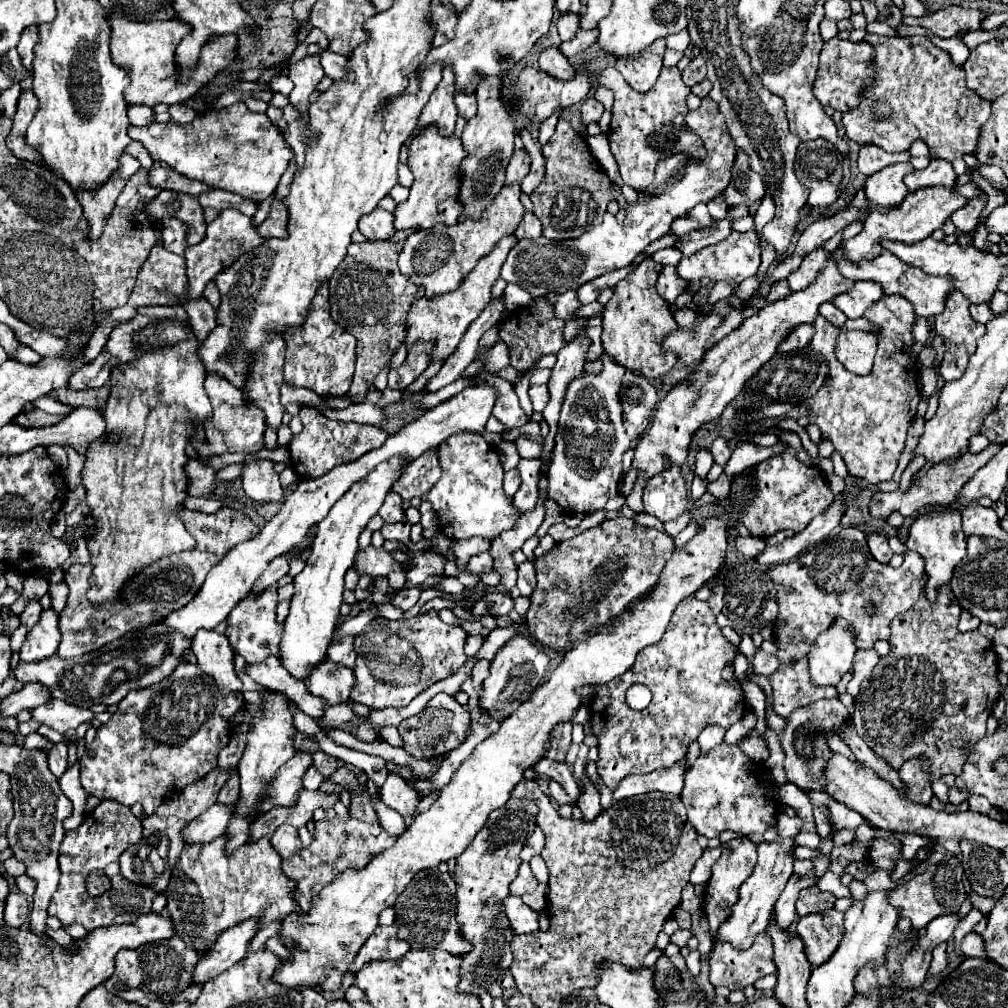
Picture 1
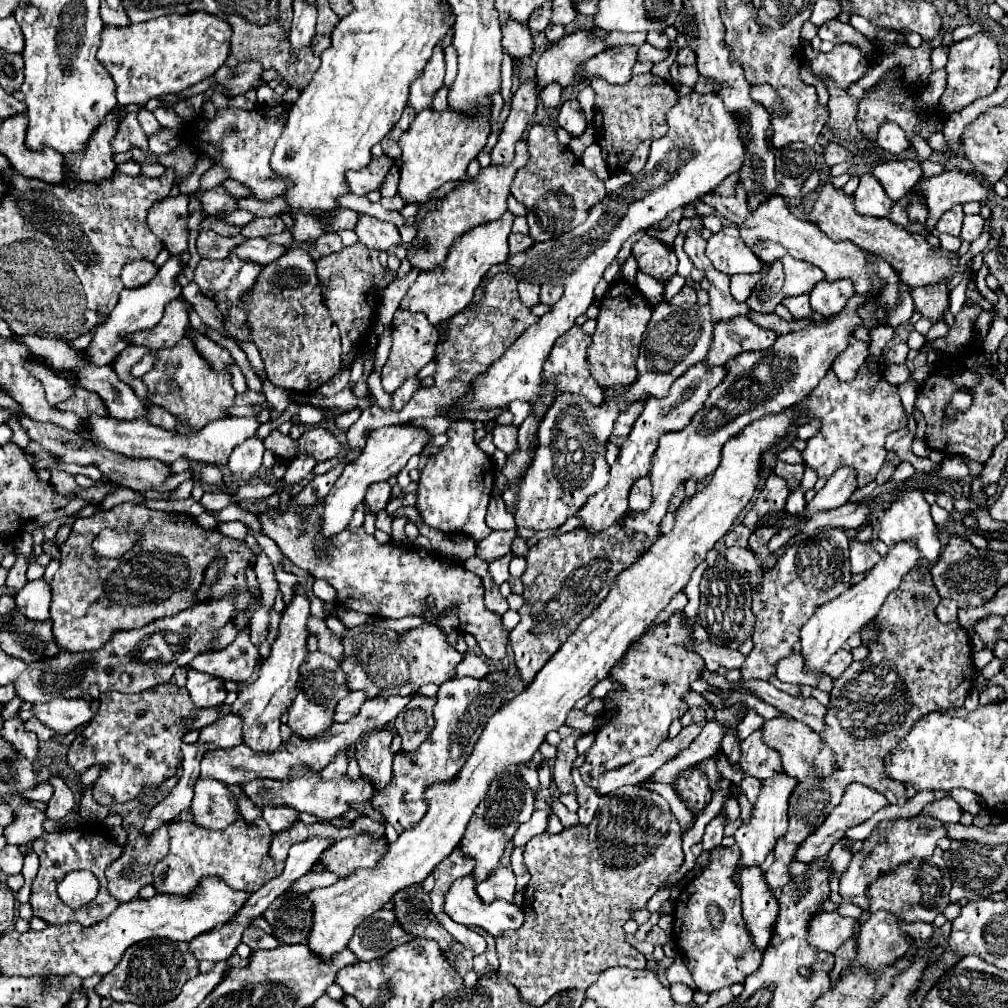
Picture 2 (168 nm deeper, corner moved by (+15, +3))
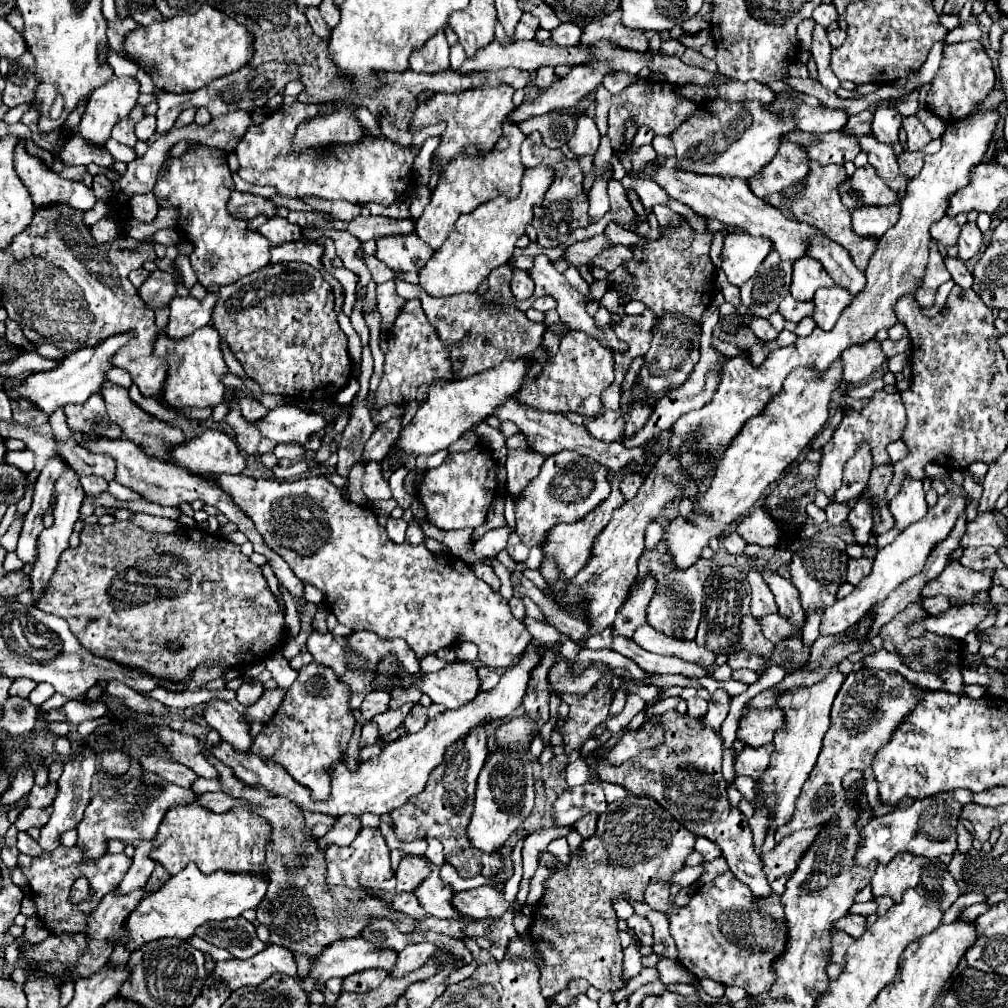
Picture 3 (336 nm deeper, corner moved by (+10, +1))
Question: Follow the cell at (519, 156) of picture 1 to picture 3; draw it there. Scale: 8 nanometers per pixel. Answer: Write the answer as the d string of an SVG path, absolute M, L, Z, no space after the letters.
M539 68L535 72L535 80L533 82L535 82L537 88L549 88L553 84L553 80L555 80L553 68Z

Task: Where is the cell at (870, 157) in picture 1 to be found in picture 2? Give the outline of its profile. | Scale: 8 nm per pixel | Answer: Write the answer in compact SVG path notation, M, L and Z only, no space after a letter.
M828 142L826 146L824 146L824 162L828 164L828 166L834 166L834 164L838 164L838 162L846 162L851 160L853 154L848 151L844 146L838 146L838 144L834 144L834 142Z

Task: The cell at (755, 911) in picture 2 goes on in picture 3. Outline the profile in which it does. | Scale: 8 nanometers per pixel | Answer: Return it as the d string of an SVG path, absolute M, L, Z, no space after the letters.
M675 710L653 716L653 720L665 722L665 742L657 746L657 750L637 754L637 758L631 758L621 766L593 762L593 756L589 756L587 766L597 770L603 782L621 784L635 796L655 798L673 818L677 818L677 822L681 822L681 826L713 840L721 848L729 870L751 888L755 898L771 896L773 890L763 872L763 862L755 854L751 828L743 814L727 802L727 784L721 776L721 738L707 726L701 726L701 720L693 722L693 718L679 716Z

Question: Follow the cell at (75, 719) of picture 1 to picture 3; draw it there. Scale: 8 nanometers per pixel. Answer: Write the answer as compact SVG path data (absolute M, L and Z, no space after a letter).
M69 700L63 706L63 712L67 714L67 720L71 724L81 724L89 718L101 718L107 714L107 706L99 702L89 702L89 700Z

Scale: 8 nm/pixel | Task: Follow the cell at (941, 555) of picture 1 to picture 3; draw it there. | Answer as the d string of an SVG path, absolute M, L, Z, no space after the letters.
M907 478L899 490L899 494L889 502L889 510L895 518L895 528L903 532L909 524L921 520L929 506L925 502L925 492L921 486L921 480Z

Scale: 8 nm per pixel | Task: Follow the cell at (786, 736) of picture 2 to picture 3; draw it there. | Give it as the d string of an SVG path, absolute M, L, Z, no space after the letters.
M781 708L753 710L753 714L745 716L745 722L739 722L737 738L745 740L753 748L759 748L773 742L775 732L781 728L785 728L785 712Z

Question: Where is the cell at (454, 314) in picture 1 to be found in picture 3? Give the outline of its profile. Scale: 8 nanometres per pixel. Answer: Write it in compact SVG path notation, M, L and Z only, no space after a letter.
M537 166L525 170L521 182L521 194L515 200L507 200L505 196L495 198L493 202L481 204L477 210L463 214L457 220L455 230L449 234L447 242L433 254L433 258L419 270L419 286L435 298L445 298L463 292L475 292L479 284L489 276L491 270L507 264L515 242L521 234L525 234L525 226L533 218L533 206L543 202L543 194L551 186L553 170L547 166Z

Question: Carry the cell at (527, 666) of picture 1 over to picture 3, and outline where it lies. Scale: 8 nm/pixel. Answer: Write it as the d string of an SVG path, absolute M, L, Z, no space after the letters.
M487 724L475 726L469 730L467 736L453 742L453 746L445 752L445 786L443 786L443 772L439 776L431 776L425 790L417 796L411 796L407 804L389 812L393 830L401 842L413 842L421 838L437 838L445 844L445 862L453 864L461 878L471 878L477 874L493 876L501 866L501 854L485 854L469 844L465 834L469 818L473 814L473 800L475 800L475 786L477 776L485 764L489 754L487 750Z

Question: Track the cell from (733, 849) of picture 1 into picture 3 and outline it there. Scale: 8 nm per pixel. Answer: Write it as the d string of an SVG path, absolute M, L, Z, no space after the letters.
M725 872L703 884L687 906L675 908L670 905L670 883L672 881L661 881L649 885L645 902L658 912L663 907L667 914L679 952L677 960L697 980L711 978L723 986L741 986L747 994L769 990L769 982L773 982L769 962L781 954L781 946L785 946L785 918L781 918L779 896L773 894L769 902L753 902L753 898L749 898L749 886L741 884L733 872Z

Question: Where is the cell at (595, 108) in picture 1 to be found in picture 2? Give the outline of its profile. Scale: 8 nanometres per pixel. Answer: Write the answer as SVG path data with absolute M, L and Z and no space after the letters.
M568 100L562 104L560 114L556 116L556 124L564 128L570 136L580 136L586 130L586 118L578 100Z

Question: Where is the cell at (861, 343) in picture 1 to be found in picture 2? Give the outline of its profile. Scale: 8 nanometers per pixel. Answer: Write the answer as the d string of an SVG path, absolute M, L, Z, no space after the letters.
M850 338L850 344L844 352L836 356L832 362L832 370L840 380L854 380L856 372L868 358L868 344L856 338Z

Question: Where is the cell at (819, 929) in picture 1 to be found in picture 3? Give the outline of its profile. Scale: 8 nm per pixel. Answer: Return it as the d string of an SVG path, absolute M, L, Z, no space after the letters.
M847 914L845 918L841 918L841 920L837 920L837 930L843 930L843 932L847 932L849 936L853 936L853 938L859 938L863 932L865 932L865 916L861 916L861 914Z

